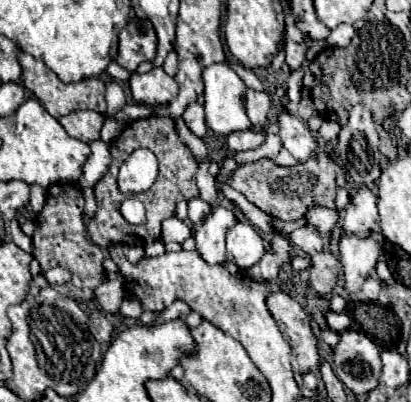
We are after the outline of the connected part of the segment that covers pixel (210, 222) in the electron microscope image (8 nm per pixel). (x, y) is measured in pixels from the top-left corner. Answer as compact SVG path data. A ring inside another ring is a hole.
M215 206L211 214L203 220L201 228L193 232L195 248L207 264L225 262L225 234L237 222L233 210L225 206Z

